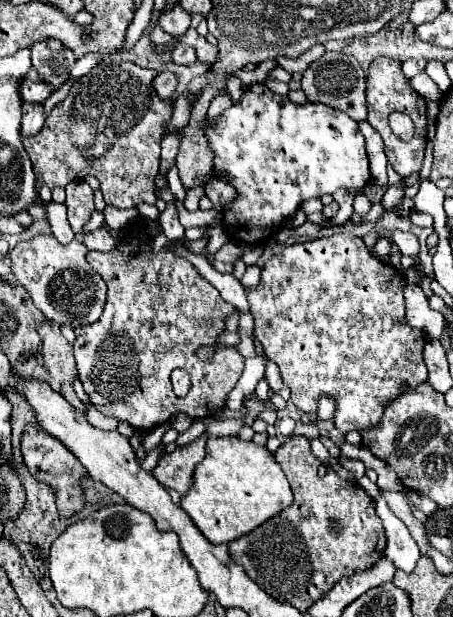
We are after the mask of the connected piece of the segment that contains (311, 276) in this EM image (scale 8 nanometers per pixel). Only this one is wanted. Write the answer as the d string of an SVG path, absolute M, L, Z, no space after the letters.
M334 233L330 237L320 237L320 239L312 239L306 243L298 243L298 245L288 245L282 253L272 255L264 269L262 269L262 277L260 277L260 287L258 289L246 289L248 293L248 301L250 301L250 313L254 317L254 333L256 339L262 343L264 353L268 355L270 361L274 361L280 367L282 373L282 381L284 385L290 387L292 393L292 401L296 407L300 407L304 413L314 413L316 411L316 403L318 397L322 395L334 395L338 401L336 407L336 417L334 423L336 427L346 433L346 431L360 431L366 427L374 427L374 423L378 423L378 419L384 415L384 407L382 403L386 399L392 399L400 393L400 385L402 381L408 383L408 387L416 387L416 383L424 383L426 381L426 367L422 363L422 347L424 341L428 339L426 333L422 329L414 329L406 323L406 313L404 313L404 295L402 295L402 273L398 269L394 269L390 263L384 263L376 257L372 257L364 245L364 241L352 233Z

